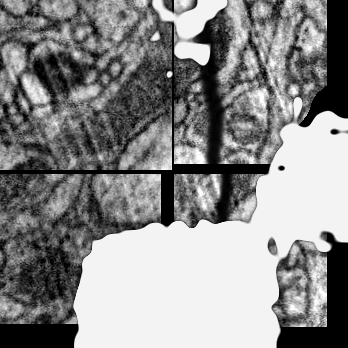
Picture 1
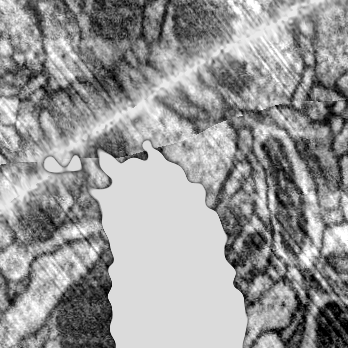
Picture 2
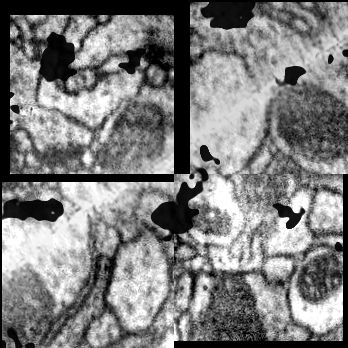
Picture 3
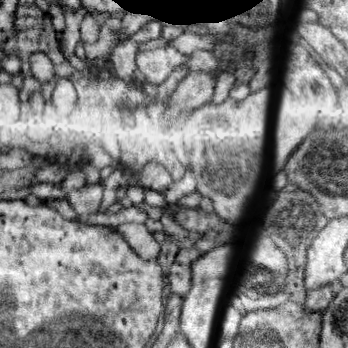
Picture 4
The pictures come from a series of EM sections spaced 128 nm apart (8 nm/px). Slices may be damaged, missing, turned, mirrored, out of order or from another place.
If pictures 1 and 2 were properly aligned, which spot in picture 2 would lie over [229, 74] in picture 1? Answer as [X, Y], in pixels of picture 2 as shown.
[307, 230]

